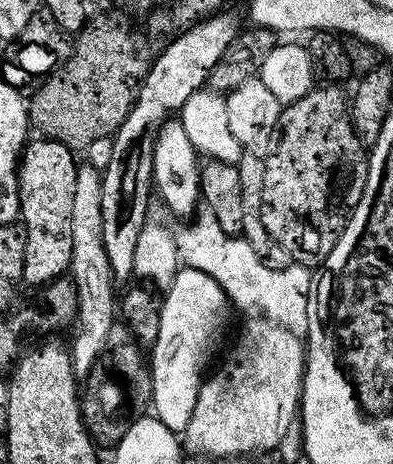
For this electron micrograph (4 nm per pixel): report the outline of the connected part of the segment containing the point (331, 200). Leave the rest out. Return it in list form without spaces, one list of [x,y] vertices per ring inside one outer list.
[[[325,83],[313,87],[302,98],[283,109],[278,135],[270,151],[263,157],[261,220],[269,238],[286,250],[292,262],[309,270],[319,269],[324,259],[334,250],[342,230],[348,225],[352,211],[362,198],[368,177],[369,149],[361,144],[350,115],[350,100],[339,83]]]

